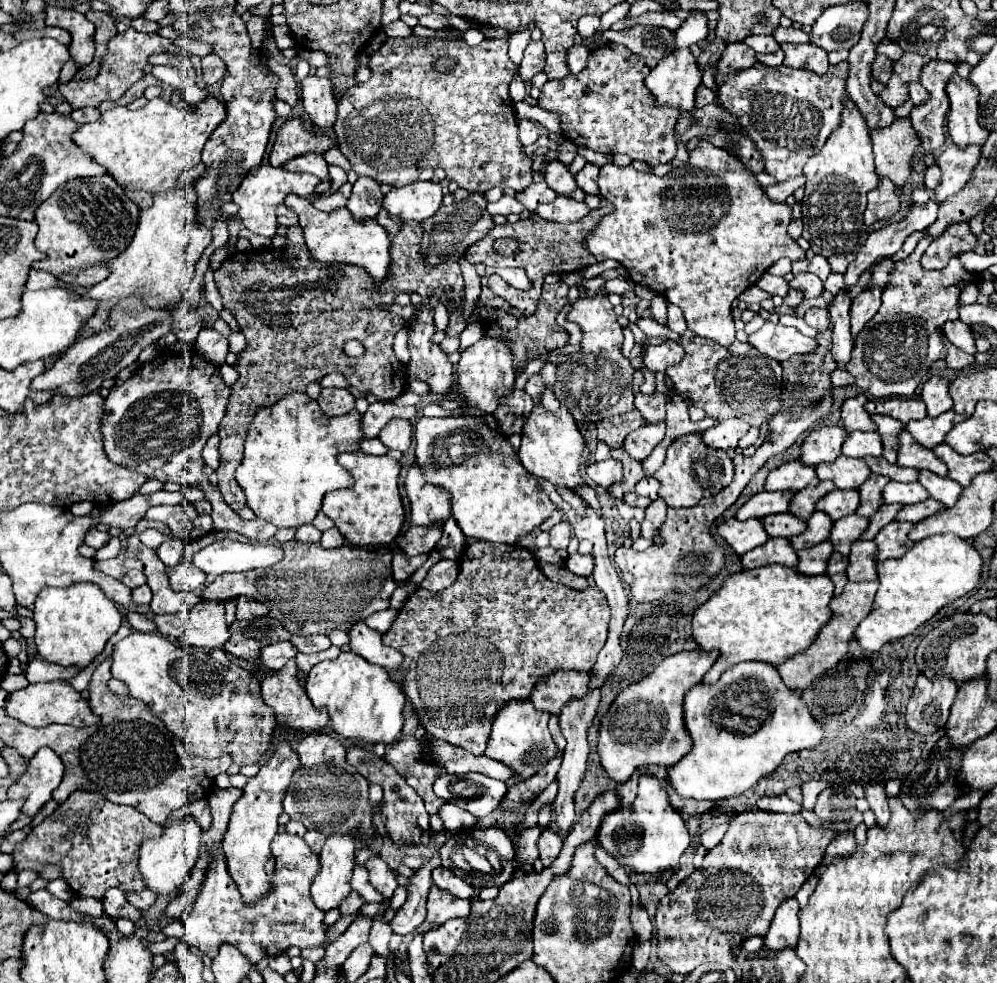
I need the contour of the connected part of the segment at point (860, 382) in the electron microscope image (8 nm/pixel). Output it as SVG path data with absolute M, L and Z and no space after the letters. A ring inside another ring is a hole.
M922 238L913 254L899 260L883 290L883 304L875 318L857 334L855 348L847 372L855 378L855 386L875 398L913 396L935 360L945 360L947 348L941 342L941 328L947 320L957 318L957 298L961 288L979 282L981 274L963 268L959 256L953 256L943 270L925 270L919 260L933 238Z

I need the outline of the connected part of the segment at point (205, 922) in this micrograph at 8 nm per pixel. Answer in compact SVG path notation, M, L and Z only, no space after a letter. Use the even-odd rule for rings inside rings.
M287 832L277 833L271 843L272 854L275 858L275 872L271 880L271 890L259 898L259 902L247 906L231 880L227 872L227 860L221 848L211 852L209 856L209 866L205 868L205 882L195 898L195 904L183 914L181 922L185 924L185 942L189 946L199 946L203 954L211 952L211 958L215 958L215 944L229 942L237 950L241 950L251 962L259 962L265 956L277 956L285 952L291 946L297 948L311 948L311 946L321 946L327 940L327 926L323 924L325 912L319 910L311 898L311 882L315 880L315 874L319 874L319 856L313 854L313 850L305 844L303 838L291 836Z

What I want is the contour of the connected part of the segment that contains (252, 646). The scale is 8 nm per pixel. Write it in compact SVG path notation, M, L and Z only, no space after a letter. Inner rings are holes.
M269 614L253 620L235 620L229 626L229 630L231 630L231 642L227 642L225 650L231 656L249 660L253 664L257 664L261 646L287 640L287 636L291 636L291 632L285 630L283 624Z

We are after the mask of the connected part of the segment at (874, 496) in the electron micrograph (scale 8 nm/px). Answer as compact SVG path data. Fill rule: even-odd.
M871 474L867 478L867 482L863 482L863 486L859 486L859 496L861 496L861 502L859 502L859 508L855 514L859 516L873 516L879 506L883 504L881 500L881 492L883 492L883 486L889 482L887 476L877 476L877 474Z

